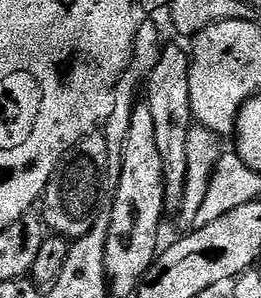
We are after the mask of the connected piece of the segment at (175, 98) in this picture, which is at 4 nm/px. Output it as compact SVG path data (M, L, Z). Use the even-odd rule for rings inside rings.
M167 44L154 71L146 81L146 91L148 89L146 103L152 111L152 123L156 123L158 146L171 174L182 175L188 169L188 139L191 126L195 124L191 103L191 64L187 50L185 53L182 48Z

